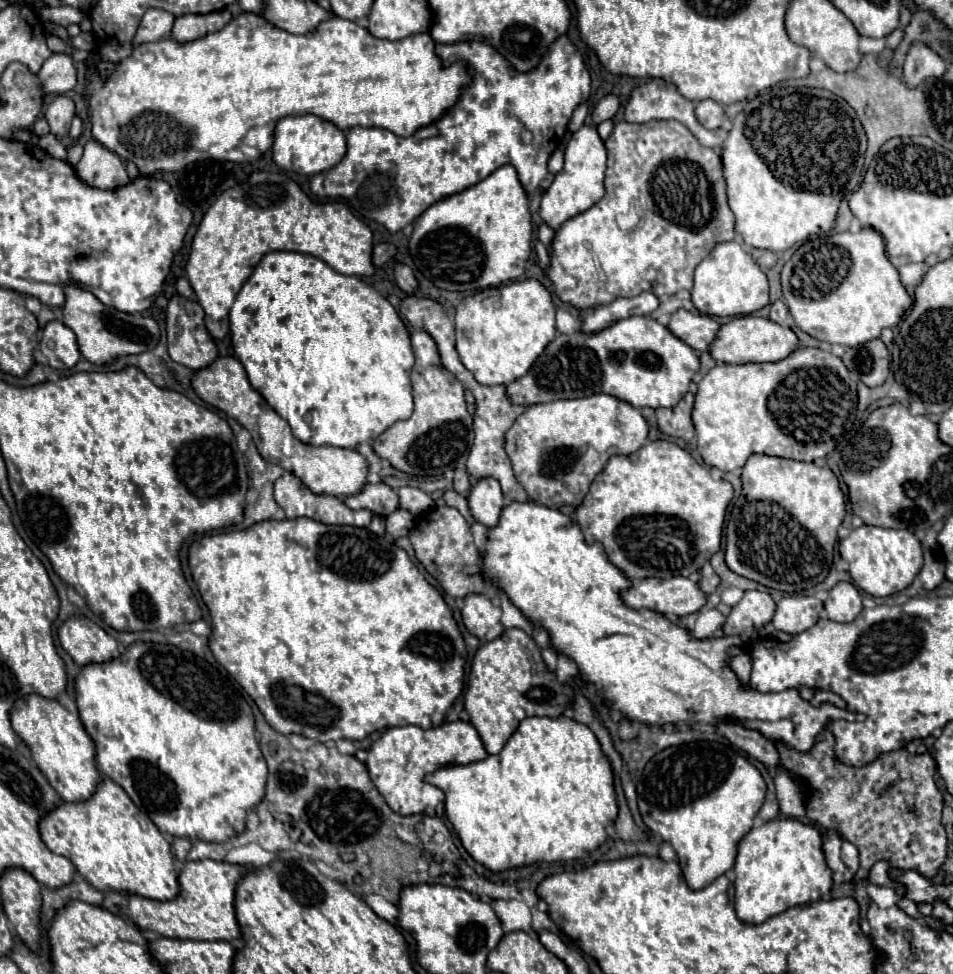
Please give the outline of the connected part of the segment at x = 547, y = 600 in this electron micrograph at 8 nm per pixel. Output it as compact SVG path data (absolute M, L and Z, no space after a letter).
M512 502L502 510L498 526L490 528L486 546L484 576L496 578L498 586L506 592L512 604L518 606L532 624L542 624L548 630L554 650L570 656L578 664L582 678L600 686L604 690L604 700L612 700L612 708L622 712L628 720L654 726L684 726L690 720L706 724L738 720L774 742L786 742L800 752L808 752L816 734L824 730L830 720L866 718L832 704L814 708L800 698L798 690L760 694L758 690L742 688L736 674L730 670L730 658L740 652L738 636L690 640L688 630L666 620L664 616L652 610L632 610L626 606L620 592L630 588L630 580L614 564L610 564L602 544L586 544L578 524L556 508L546 508L536 502Z

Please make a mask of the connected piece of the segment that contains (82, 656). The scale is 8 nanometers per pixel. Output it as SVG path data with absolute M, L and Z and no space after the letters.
M74 616L74 618L68 618L60 630L58 630L58 638L60 638L60 644L62 648L72 656L72 660L78 664L78 666L88 666L92 662L96 664L102 664L102 662L110 662L114 658L120 656L118 652L118 642L108 636L100 626L96 626L92 620L84 618L84 616Z

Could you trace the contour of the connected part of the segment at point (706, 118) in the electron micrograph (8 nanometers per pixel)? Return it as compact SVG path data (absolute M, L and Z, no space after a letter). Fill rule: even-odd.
M702 100L696 104L696 116L704 128L716 130L724 122L724 106L714 100Z

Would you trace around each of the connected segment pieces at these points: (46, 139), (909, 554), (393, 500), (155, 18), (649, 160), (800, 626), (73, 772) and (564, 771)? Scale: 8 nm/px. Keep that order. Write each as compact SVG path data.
M46 134L38 140L38 148L42 148L48 156L54 156L58 160L66 160L66 148L54 134Z
M862 526L840 540L840 556L850 564L850 576L872 596L890 596L912 584L922 568L922 546L912 532L878 526Z
M384 482L380 484L366 484L364 490L356 496L348 496L344 504L352 510L370 510L378 516L390 516L392 512L398 510L398 494L386 486Z
M150 8L142 22L140 22L140 28L134 36L134 44L144 44L144 42L154 42L154 40L160 40L160 38L166 38L170 36L172 32L172 26L174 26L174 20L176 16L166 12L166 10L158 10L158 8Z
M652 120L646 124L618 122L604 146L608 152L604 198L590 210L566 220L552 242L554 250L550 256L552 268L548 270L548 278L554 282L558 298L576 308L592 308L610 304L616 298L632 298L642 292L664 296L692 288L694 268L704 260L710 248L718 242L736 238L720 154L702 146L694 134L676 120Z
M786 596L776 604L772 626L786 634L800 634L820 618L822 602L814 596Z
M30 694L14 704L12 728L32 750L32 760L64 802L84 802L94 794L96 786L102 782L96 768L96 746L84 730L78 714L68 712L58 700Z
M560 716L556 720L552 718L526 718L522 720L522 724L518 726L518 730L510 736L510 740L506 742L506 746L502 748L502 752L498 756L488 756L482 762L474 762L468 766L444 766L440 770L436 770L434 774L426 776L426 782L440 788L446 794L446 814L456 830L456 834L462 840L462 846L466 848L466 852L484 868L488 868L490 872L504 872L510 868L522 868L522 866L530 866L536 862L566 862L566 860L576 860L576 858L586 858L590 852L594 852L598 846L602 846L608 838L606 834L606 824L614 824L616 816L618 816L618 804L616 804L616 792L614 792L614 774L612 774L612 766L606 760L598 738L594 736L594 732L586 726L580 724L576 720L570 720L566 716Z

